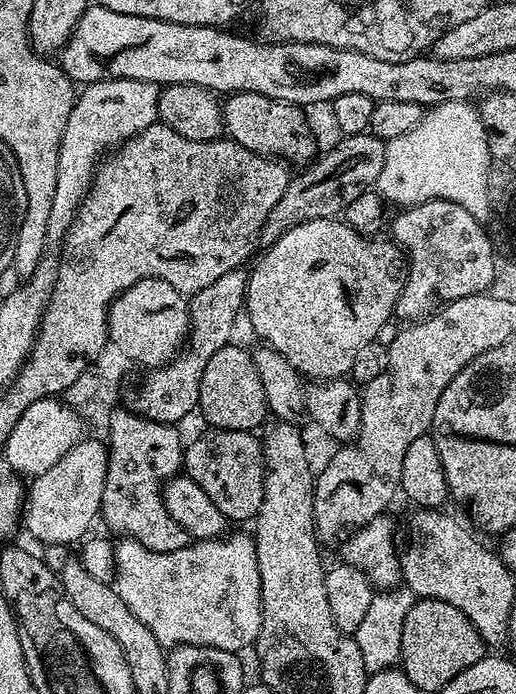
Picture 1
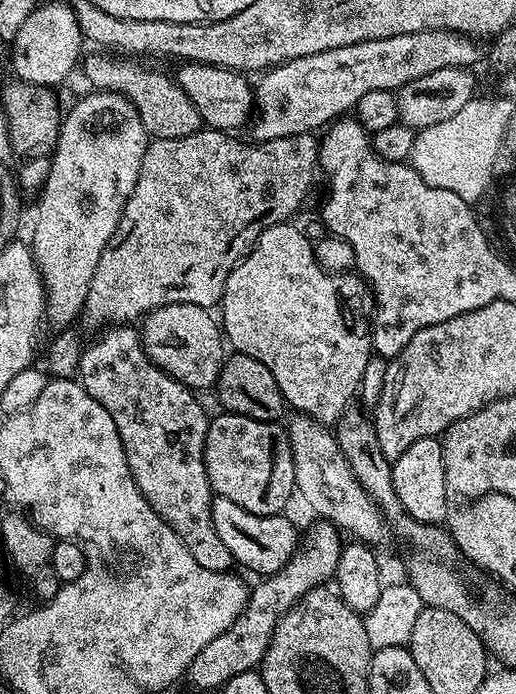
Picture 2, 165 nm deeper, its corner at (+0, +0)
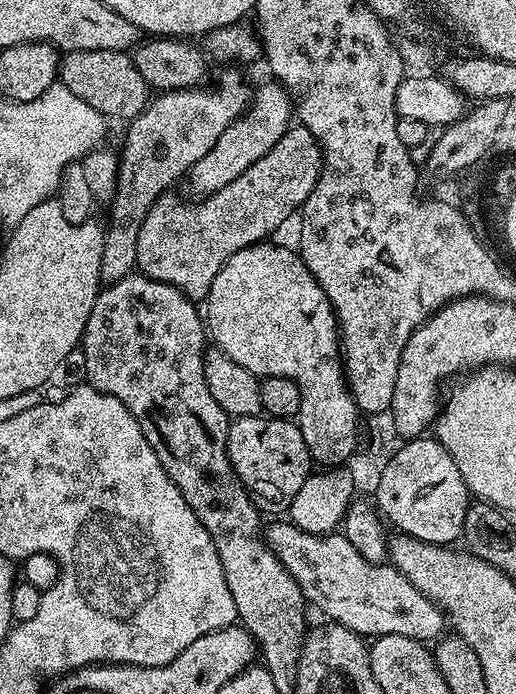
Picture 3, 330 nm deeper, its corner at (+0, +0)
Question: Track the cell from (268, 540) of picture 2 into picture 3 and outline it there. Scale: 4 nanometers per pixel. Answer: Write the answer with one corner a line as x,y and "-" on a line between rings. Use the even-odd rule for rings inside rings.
285,522
272,524
269,528
267,525
266,539
272,547
272,553
283,562
284,568
290,570
290,574
298,582
307,603
311,607
313,604
318,611
325,612
328,615
325,617
331,623
346,626
365,638
402,634
406,638
435,642
445,635
446,617
438,605
430,602
430,598
426,598
426,594
422,594
422,590
412,585
391,563
366,562
366,558
362,558
362,554
354,550
354,545
343,534
308,533
294,523

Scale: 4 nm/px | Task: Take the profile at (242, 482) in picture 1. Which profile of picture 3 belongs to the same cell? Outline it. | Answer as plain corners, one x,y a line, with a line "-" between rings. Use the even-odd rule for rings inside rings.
267,414
238,416
229,423
228,457
248,497
265,513
288,510
314,464
299,423

